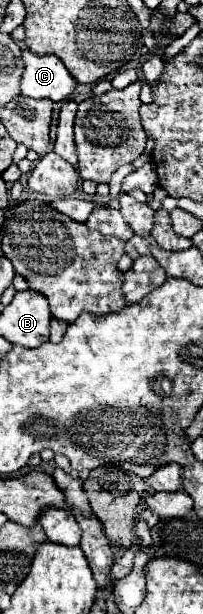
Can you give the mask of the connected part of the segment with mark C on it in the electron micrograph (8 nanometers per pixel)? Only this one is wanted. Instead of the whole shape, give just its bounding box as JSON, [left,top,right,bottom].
[20,48,76,102]

